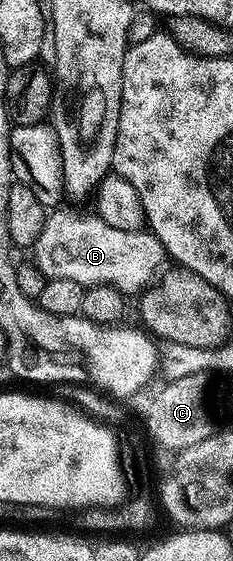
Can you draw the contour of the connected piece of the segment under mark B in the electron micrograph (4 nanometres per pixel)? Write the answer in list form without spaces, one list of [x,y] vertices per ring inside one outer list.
[[[55,208],[48,213],[45,228],[41,228],[41,236],[37,236],[33,247],[33,261],[47,279],[75,280],[85,288],[111,286],[114,290],[122,290],[127,296],[138,295],[151,285],[151,270],[158,271],[164,265],[162,262],[165,262],[165,247],[155,239],[154,234],[146,229],[121,232],[121,228],[109,228],[109,224],[105,224],[105,220],[98,216],[79,218],[75,211],[63,209]]]

